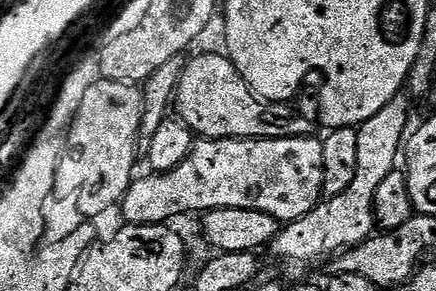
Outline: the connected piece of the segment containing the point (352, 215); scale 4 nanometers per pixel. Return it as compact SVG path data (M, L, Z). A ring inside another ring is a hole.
M405 93L397 94L395 98L388 100L388 104L384 104L384 108L380 108L380 112L376 112L376 116L372 116L372 120L364 120L357 127L356 180L352 180L352 184L348 184L348 188L344 188L340 196L326 198L303 218L287 222L279 229L272 243L272 251L280 261L287 262L290 266L318 266L321 262L326 264L342 251L359 246L375 233L376 192L388 177L388 172L399 165L400 155L411 129L410 105L411 99Z

